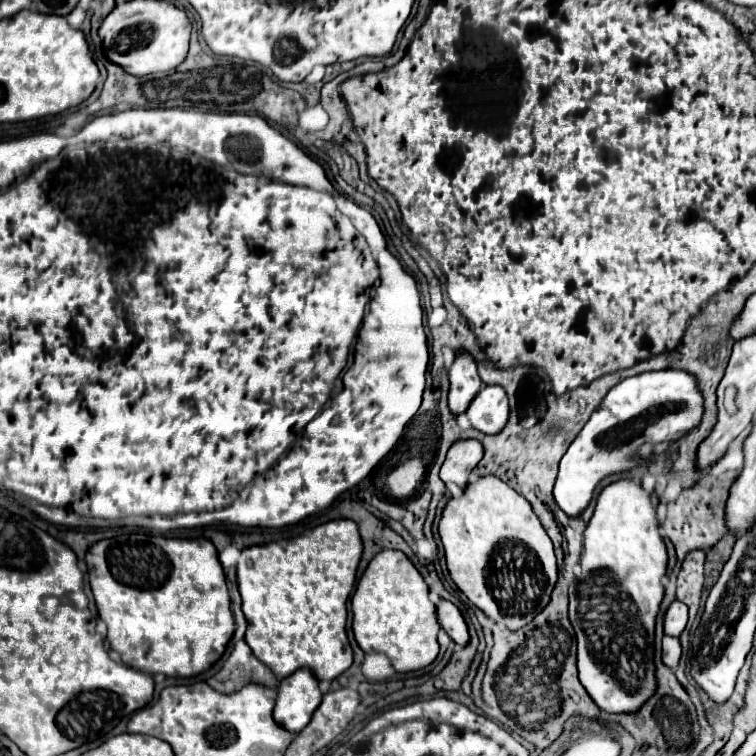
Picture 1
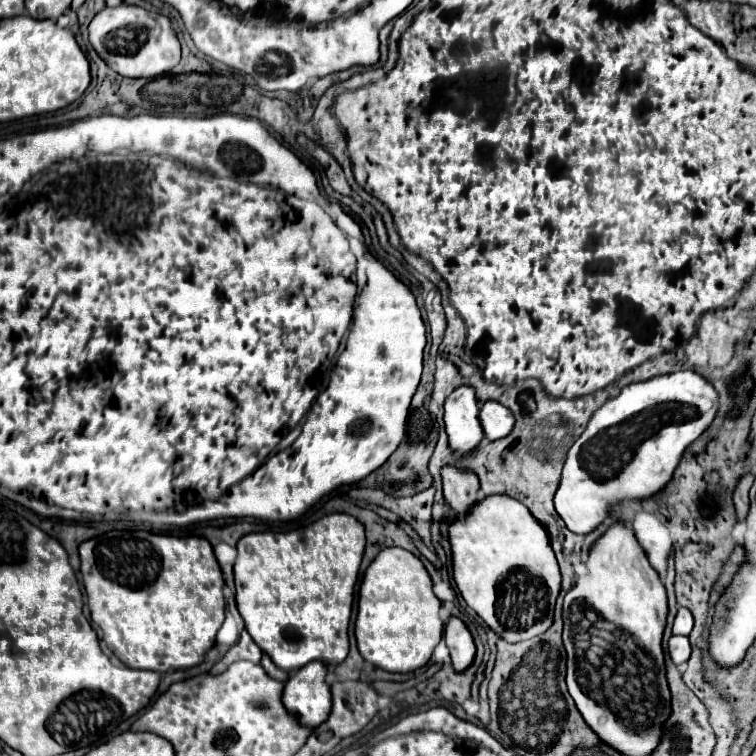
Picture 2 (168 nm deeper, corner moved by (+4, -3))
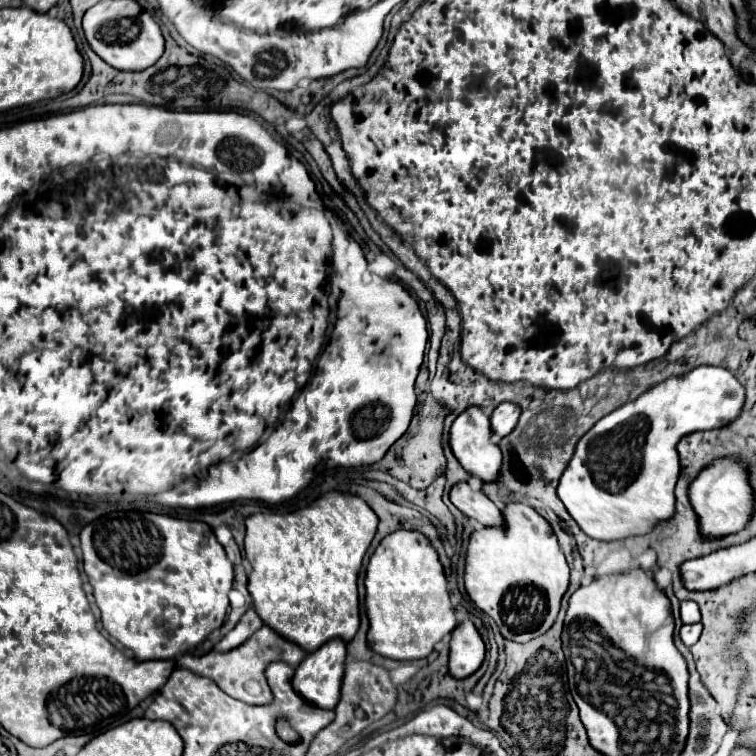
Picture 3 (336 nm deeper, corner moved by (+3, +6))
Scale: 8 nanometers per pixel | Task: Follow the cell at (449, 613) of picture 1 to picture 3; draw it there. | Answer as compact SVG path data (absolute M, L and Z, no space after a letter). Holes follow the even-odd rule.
M466 620L456 626L450 638L450 660L448 670L454 678L462 680L472 676L484 662L484 642L476 626Z

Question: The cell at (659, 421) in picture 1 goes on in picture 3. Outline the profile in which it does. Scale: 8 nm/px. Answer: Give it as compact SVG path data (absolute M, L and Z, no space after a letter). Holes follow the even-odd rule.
M698 366L680 378L668 378L656 384L634 402L628 402L598 420L596 426L580 438L574 458L560 478L558 498L590 538L612 542L650 534L658 524L668 522L674 516L674 486L680 474L676 444L680 438L698 430L714 430L734 422L742 414L744 400L744 386L724 366Z

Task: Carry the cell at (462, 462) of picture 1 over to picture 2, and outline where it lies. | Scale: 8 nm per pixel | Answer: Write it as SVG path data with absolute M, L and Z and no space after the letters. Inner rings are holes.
M443 465L441 481L445 501L455 513L465 513L467 507L471 507L463 519L455 519L449 525L453 579L465 603L509 643L533 639L545 633L553 623L561 573L543 525L521 501L509 495L489 495L479 499L479 479L471 469ZM527 569L531 573L527 573ZM493 595L499 595L499 601L497 597L493 601Z

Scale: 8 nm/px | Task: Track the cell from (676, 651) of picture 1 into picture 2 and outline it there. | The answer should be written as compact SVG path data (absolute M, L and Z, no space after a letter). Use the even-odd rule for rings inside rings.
M671 637L669 639L669 655L671 655L671 661L675 665L681 665L689 659L691 655L691 645L689 645L689 639L687 637Z

